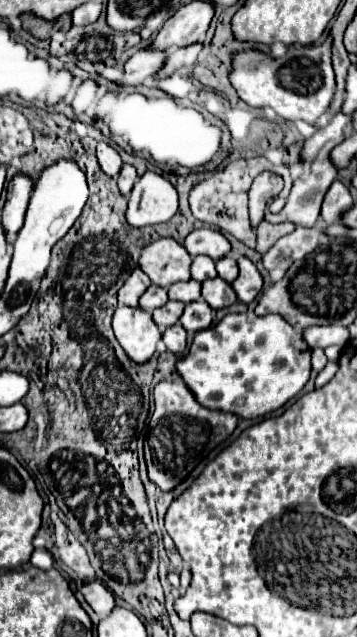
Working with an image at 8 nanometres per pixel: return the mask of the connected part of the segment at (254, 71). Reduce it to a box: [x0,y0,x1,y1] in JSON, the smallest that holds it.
[230,34,336,124]

